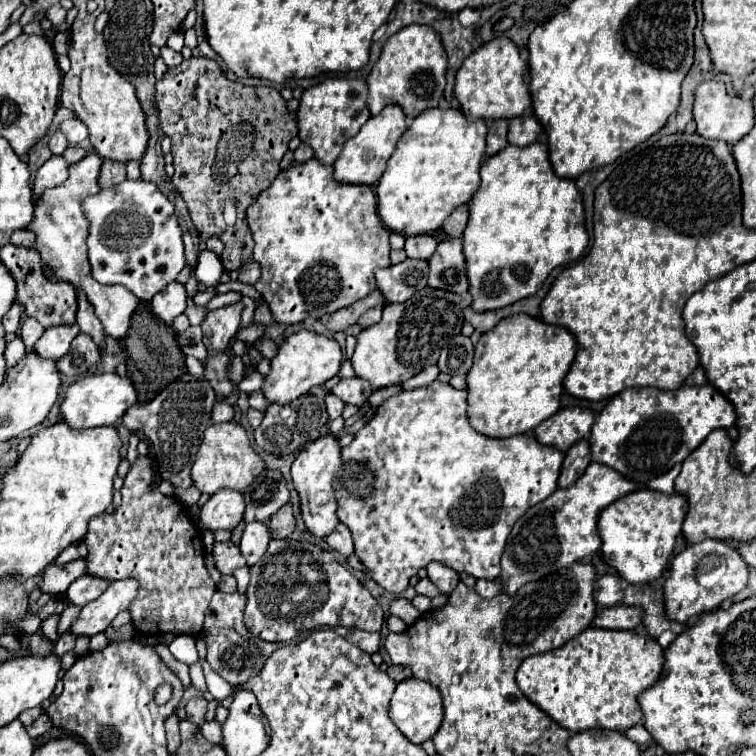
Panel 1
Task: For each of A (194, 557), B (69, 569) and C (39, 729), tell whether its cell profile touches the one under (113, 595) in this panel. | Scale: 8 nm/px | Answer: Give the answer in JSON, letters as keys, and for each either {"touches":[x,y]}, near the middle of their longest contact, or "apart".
{"A":{"touches":[134,579]},"B":"apart","C":"apart"}

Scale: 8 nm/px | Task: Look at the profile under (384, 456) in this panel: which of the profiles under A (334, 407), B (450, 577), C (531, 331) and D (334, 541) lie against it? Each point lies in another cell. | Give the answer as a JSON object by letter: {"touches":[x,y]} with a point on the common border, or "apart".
{"A":"apart","B":{"touches":[445,564]},"C":{"touches":[483,433]},"D":{"touches":[350,533]}}

